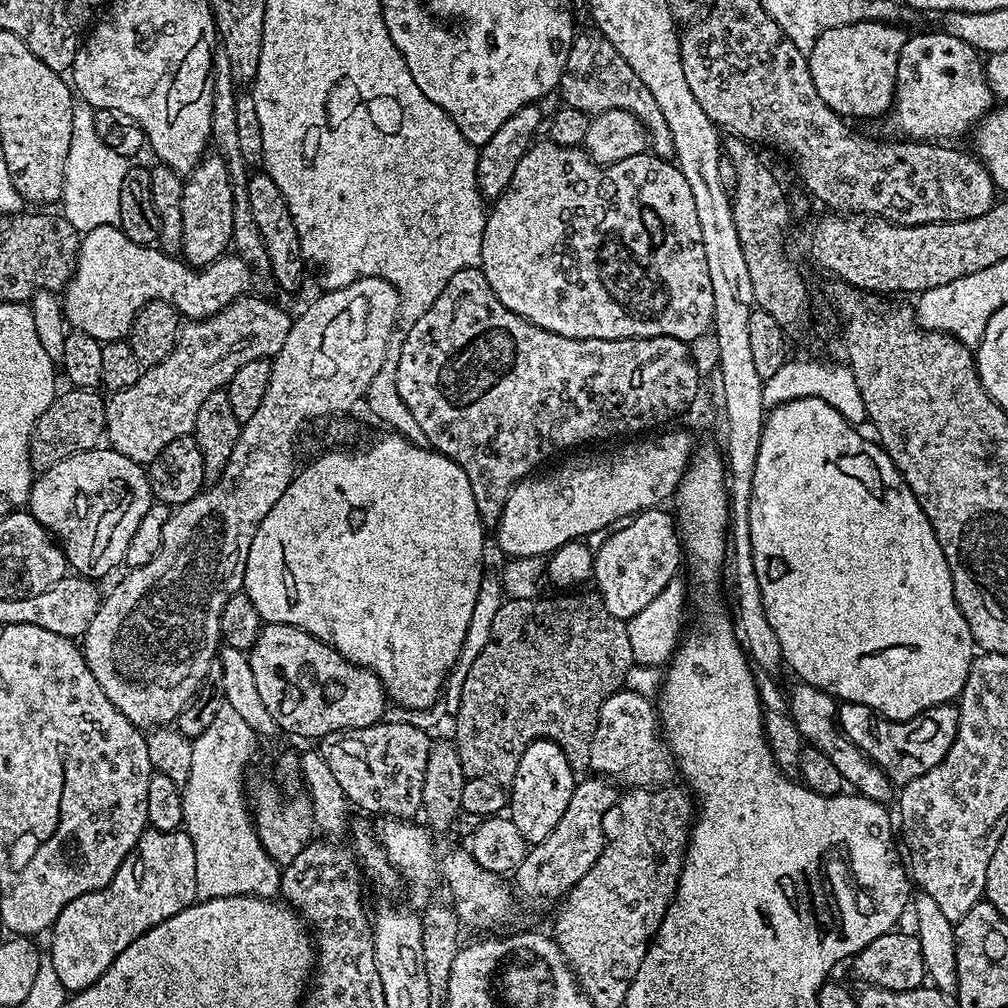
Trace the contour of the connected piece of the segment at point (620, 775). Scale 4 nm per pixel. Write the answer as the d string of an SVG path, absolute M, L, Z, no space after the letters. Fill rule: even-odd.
M621 690L602 702L594 742L590 742L591 771L617 785L634 788L662 788L673 783L674 757L662 735L658 708L642 694Z

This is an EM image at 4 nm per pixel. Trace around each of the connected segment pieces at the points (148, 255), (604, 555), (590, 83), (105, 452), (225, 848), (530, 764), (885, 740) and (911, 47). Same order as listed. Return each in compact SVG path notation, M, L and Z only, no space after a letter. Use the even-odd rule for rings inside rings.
M117 225L98 226L80 237L72 275L62 288L64 319L75 331L90 334L90 338L95 340L123 340L131 332L134 318L146 302L166 300L175 306L181 317L204 320L230 306L239 296L249 295L253 291L252 276L252 265L237 254L225 254L204 268L193 268L173 253L161 252L159 247L130 242L130 238L126 238L124 231Z
M660 506L645 508L627 522L621 523L615 530L609 531L603 537L605 540L601 542L600 549L598 547L595 549L592 561L595 591L610 610L610 614L614 614L614 618L625 622L634 618L634 614L639 614L645 606L650 606L650 602L654 602L654 598L658 598L658 594L666 590L670 581L677 579L676 571L680 568L680 560L682 564L682 537L675 515L671 511L663 510L664 508Z
M581 31L572 40L570 54L566 58L564 73L558 85L558 96L564 99L563 103L567 107L589 114L608 110L626 110L634 114L648 131L651 151L665 158L673 155L675 148L670 128L666 124L666 118L662 118L662 110L658 110L658 102L654 102L654 94L646 90L642 78L630 70L626 58L622 58L622 54L618 54L618 50L614 50L611 42L599 32Z
M97 446L70 458L62 458L62 462L43 469L33 479L26 508L63 548L69 569L85 578L97 578L96 576L106 575L116 563L120 564L125 559L135 528L142 522L143 515L150 510L153 503L147 471L111 446Z
M224 701L209 727L192 740L190 778L183 785L183 827L194 844L195 890L199 901L222 897L254 896L273 899L279 895L281 867L274 863L257 836L255 821L243 794L244 774L255 750L257 735Z
M536 740L530 746L526 746L526 754L522 754L522 762L518 762L518 770L514 774L510 785L510 819L522 838L528 841L529 845L540 844L554 826L558 826L558 818L566 814L566 806L570 806L570 794L578 783L566 754L553 740Z
M841 703L838 708L840 731L844 732L878 767L887 774L893 785L903 786L922 778L926 770L934 770L954 746L958 734L959 707L955 703L939 704L909 720L888 720L873 714L870 706Z
M936 30L936 32L920 32L917 36L909 35L904 41L902 52L900 53L900 61L898 62L898 70L896 71L896 94L894 103L890 109L890 115L887 117L888 124L893 128L895 135L900 138L907 138L909 140L919 140L921 142L948 142L951 136L960 136L971 133L976 125L988 115L990 109L993 107L994 97L988 79L984 73L984 60L981 53L976 51L974 46L970 46L966 42L960 41L959 38L954 38L950 34L946 34L943 30Z

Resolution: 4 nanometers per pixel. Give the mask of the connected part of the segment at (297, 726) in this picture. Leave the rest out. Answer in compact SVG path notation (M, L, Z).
M264 624L260 629L257 640L246 653L250 669L254 672L255 685L258 686L259 697L262 698L263 705L273 716L281 733L289 732L292 736L316 736L315 738L322 738L326 734L341 732L347 728L369 728L371 724L379 724L385 719L384 704L386 705L386 693L384 691L384 683L370 669L358 667L357 664L350 662L342 654L338 654L338 650L333 648L332 645L314 638L309 632L303 632L301 628L295 628L289 624Z

